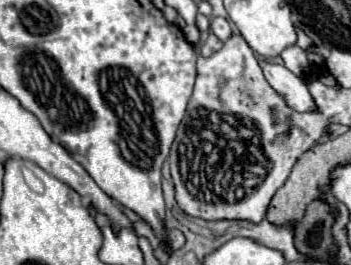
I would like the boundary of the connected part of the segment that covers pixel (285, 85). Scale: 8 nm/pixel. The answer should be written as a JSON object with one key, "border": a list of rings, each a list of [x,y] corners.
{"border":[[[258,58],[258,64],[260,64],[266,80],[270,82],[270,86],[274,86],[274,90],[278,90],[278,94],[284,94],[286,102],[292,108],[296,108],[300,112],[312,110],[312,96],[308,94],[308,88],[304,86],[302,78],[298,78],[286,66],[276,64],[276,62]]]}

